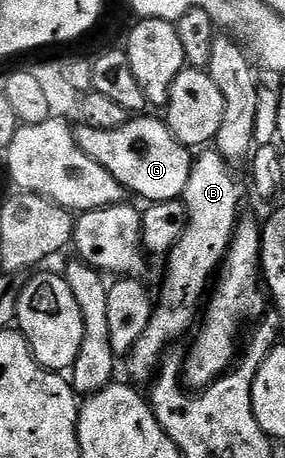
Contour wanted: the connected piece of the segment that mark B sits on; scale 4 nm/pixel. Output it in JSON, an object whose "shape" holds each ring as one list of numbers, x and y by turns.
{"shape":[[200,152,203,153,194,157,189,182,185,182,181,197,187,207,187,229,165,257,167,269,163,272,163,289,159,296,157,292,157,303,152,307,145,332,141,334,141,338,137,338,125,360,132,381,150,381,168,351,167,343,177,339,191,323,196,323,201,305,208,295,209,285,227,257,235,225,241,219,239,207,243,204,243,184,235,177,235,172,231,169,234,167,219,152]]}

